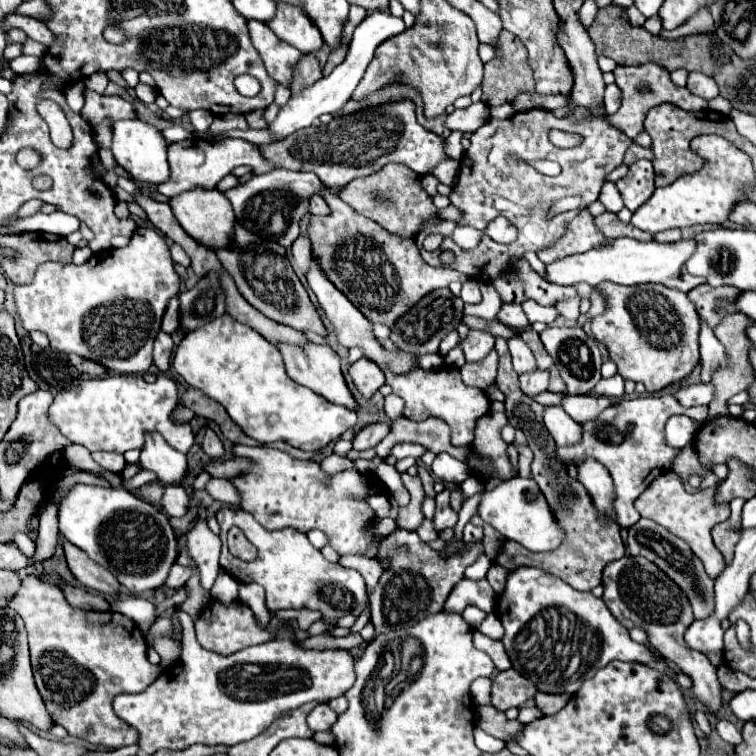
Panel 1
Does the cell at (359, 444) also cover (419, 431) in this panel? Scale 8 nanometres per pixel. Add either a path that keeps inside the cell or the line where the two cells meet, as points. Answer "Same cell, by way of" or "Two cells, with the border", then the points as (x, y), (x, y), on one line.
Two cells, with the border (374, 449), (376, 447), (376, 444), (379, 444), (388, 435), (391, 426)

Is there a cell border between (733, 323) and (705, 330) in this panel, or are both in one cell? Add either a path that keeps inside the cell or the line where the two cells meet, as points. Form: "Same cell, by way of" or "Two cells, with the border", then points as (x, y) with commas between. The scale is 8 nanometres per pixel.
Two cells, with the border (710, 383), (713, 369), (726, 363), (724, 345), (721, 345), (721, 342), (716, 338), (713, 328)

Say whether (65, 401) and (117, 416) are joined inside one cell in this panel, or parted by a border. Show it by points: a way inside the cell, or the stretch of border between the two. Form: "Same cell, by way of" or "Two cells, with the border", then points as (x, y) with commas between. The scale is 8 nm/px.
Same cell, by way of (95, 401)

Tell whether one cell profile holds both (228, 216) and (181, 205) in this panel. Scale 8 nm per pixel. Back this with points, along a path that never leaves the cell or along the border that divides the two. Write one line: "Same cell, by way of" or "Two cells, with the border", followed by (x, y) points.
Same cell, by way of (204, 213)

